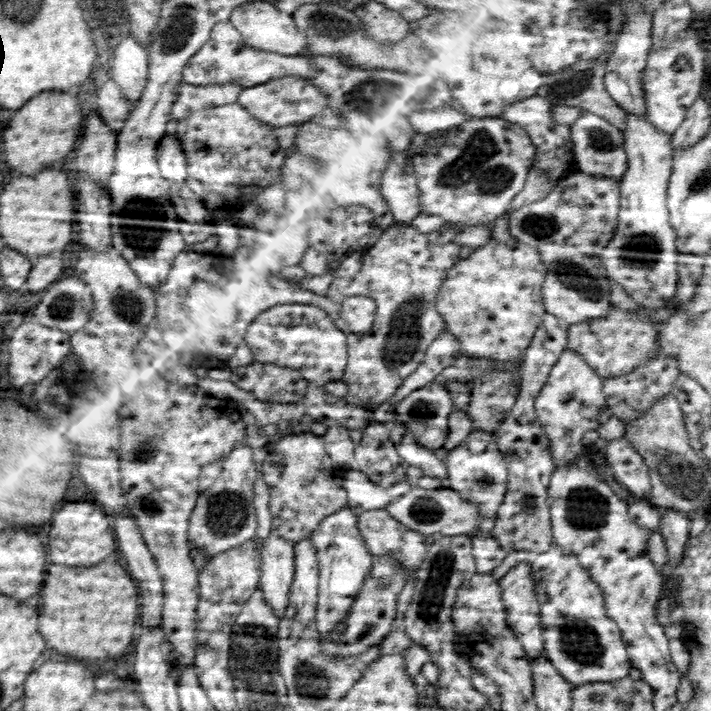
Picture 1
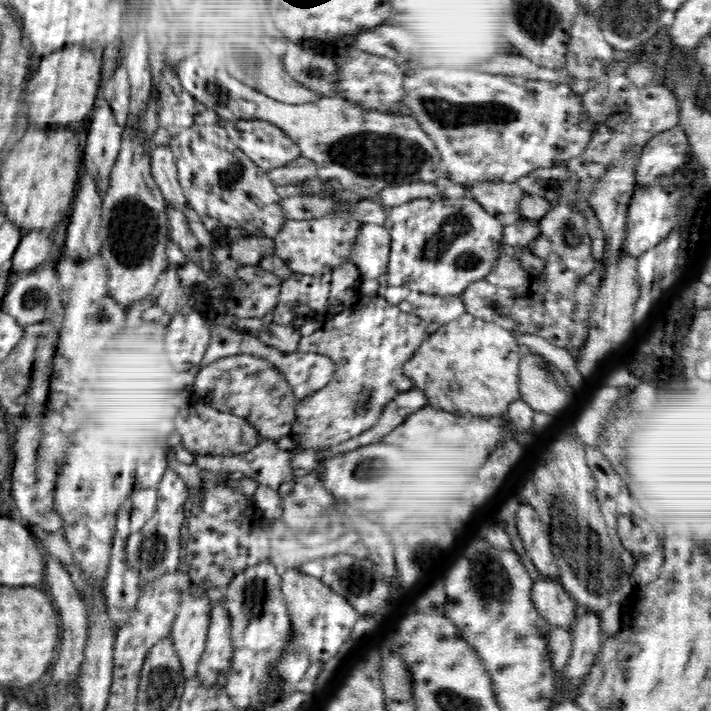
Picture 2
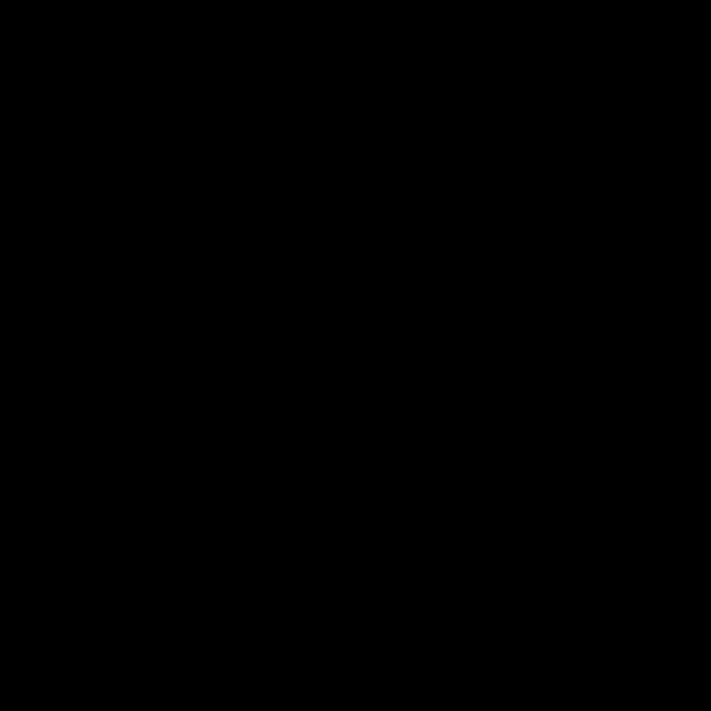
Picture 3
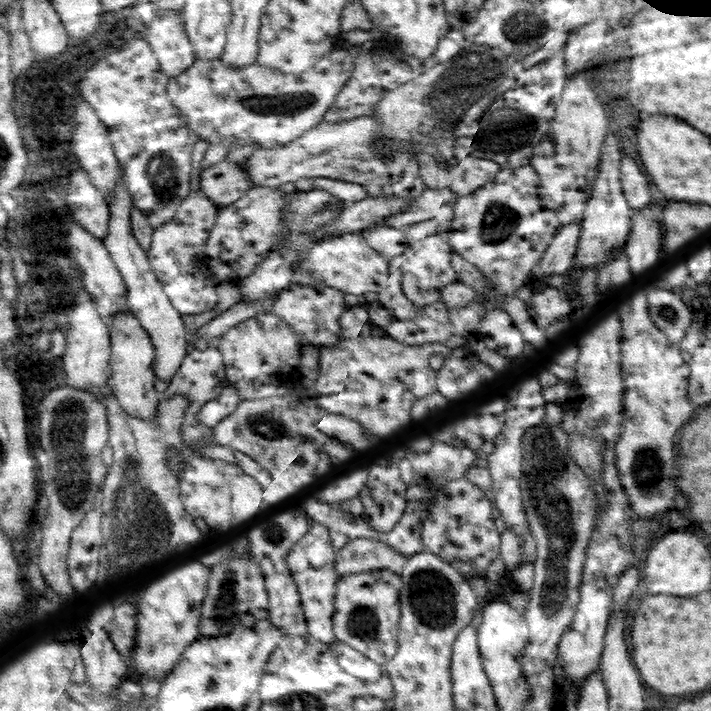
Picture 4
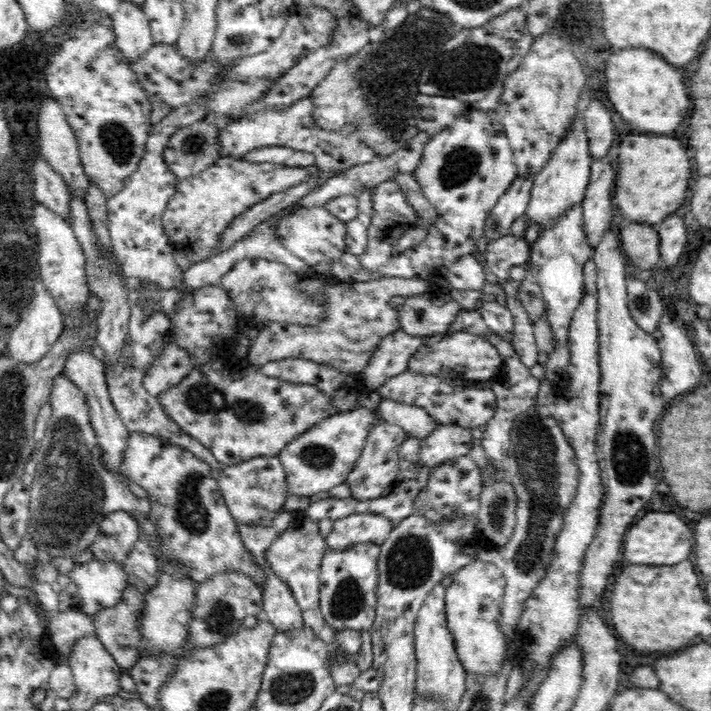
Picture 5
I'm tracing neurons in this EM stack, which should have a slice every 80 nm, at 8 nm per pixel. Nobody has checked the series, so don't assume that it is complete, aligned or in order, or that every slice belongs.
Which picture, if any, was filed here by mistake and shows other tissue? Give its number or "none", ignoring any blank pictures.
none

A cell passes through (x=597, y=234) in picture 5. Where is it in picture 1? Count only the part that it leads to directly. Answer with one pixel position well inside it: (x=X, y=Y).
(x=96, y=158)

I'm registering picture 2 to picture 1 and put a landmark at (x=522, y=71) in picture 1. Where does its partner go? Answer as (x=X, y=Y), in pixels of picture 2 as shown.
(x=512, y=158)

